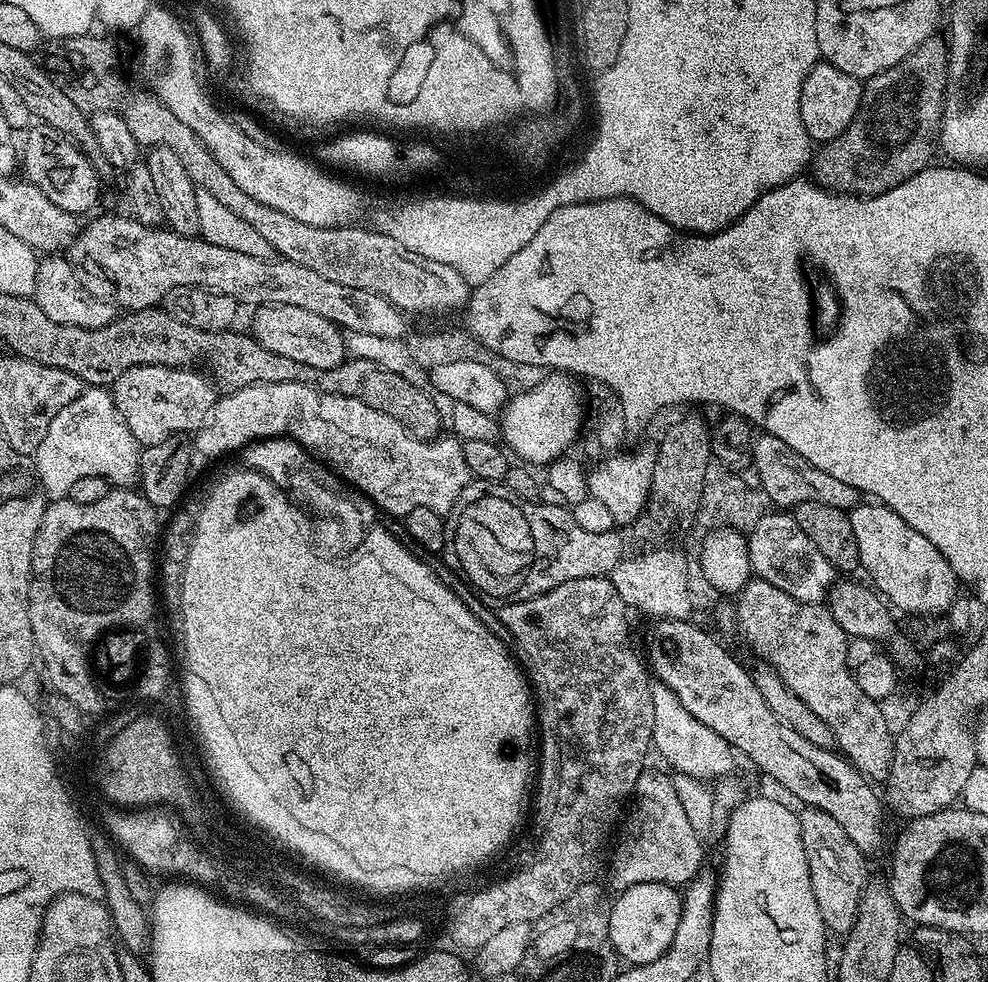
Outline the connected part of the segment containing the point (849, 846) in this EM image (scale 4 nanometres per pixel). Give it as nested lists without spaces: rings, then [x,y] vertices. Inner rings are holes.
[[[801,807],[798,812],[800,829],[802,830],[802,846],[806,850],[806,858],[810,866],[810,886],[814,890],[814,898],[818,902],[818,910],[824,919],[824,927],[829,933],[837,932],[840,938],[848,935],[854,926],[860,896],[869,883],[868,868],[864,865],[865,853],[850,842],[846,830],[817,808]]]

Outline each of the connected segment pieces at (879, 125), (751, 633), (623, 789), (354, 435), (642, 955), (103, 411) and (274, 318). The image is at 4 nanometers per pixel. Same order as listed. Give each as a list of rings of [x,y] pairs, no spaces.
[[[933,34],[929,40],[922,42],[898,66],[882,70],[882,74],[872,76],[863,85],[864,93],[858,114],[850,126],[838,138],[827,141],[824,148],[815,153],[810,165],[810,176],[821,188],[829,192],[838,192],[842,196],[859,196],[867,198],[877,196],[894,186],[902,186],[914,174],[933,163],[932,155],[938,152],[938,141],[942,136],[945,123],[946,103],[944,95],[948,92],[950,77],[948,45],[939,35]]]
[[[759,578],[749,579],[744,588],[739,592],[735,601],[736,623],[735,631],[740,631],[740,636],[752,647],[752,652],[757,661],[771,664],[775,668],[778,678],[786,682],[786,686],[830,726],[836,739],[835,747],[842,753],[844,759],[858,769],[869,781],[887,781],[888,768],[892,765],[892,745],[894,743],[893,729],[888,729],[888,720],[877,701],[866,698],[858,686],[853,669],[848,662],[848,637],[830,614],[824,604],[807,604],[790,598],[784,590],[770,586],[765,580]]]
[[[595,576],[594,578],[578,578],[574,582],[564,582],[562,586],[556,586],[546,594],[538,594],[526,602],[514,602],[513,604],[501,604],[498,608],[498,615],[502,626],[510,630],[512,635],[511,643],[516,644],[515,651],[522,657],[523,667],[530,681],[531,691],[534,693],[534,704],[538,709],[538,775],[534,780],[534,796],[536,792],[536,816],[540,819],[541,832],[538,832],[538,839],[542,842],[543,851],[538,862],[527,869],[519,876],[505,875],[500,881],[489,883],[489,889],[484,892],[479,887],[476,890],[478,897],[471,899],[459,899],[456,901],[456,910],[453,911],[452,926],[448,930],[451,938],[457,940],[464,948],[478,950],[494,938],[494,934],[499,934],[505,926],[511,926],[518,922],[526,922],[535,925],[543,916],[550,914],[554,906],[566,902],[578,890],[578,886],[593,883],[596,867],[600,864],[600,855],[604,852],[604,843],[608,840],[608,835],[612,832],[612,827],[616,824],[616,819],[620,816],[620,811],[624,808],[624,803],[629,803],[630,797],[636,791],[636,783],[641,772],[645,771],[644,759],[648,756],[648,748],[653,747],[652,727],[654,726],[654,702],[652,701],[652,684],[649,669],[645,661],[638,653],[632,649],[632,640],[628,637],[628,615],[630,609],[622,602],[618,590],[614,590],[611,579],[608,576]]]
[[[266,382],[221,395],[200,431],[195,433],[194,448],[199,455],[201,452],[204,456],[224,456],[227,452],[239,453],[240,449],[253,444],[255,440],[268,440],[272,436],[287,436],[289,440],[297,440],[303,448],[327,464],[341,480],[355,491],[364,493],[373,505],[377,504],[382,511],[396,518],[403,518],[417,506],[430,506],[430,510],[447,514],[452,511],[464,487],[470,483],[466,458],[462,458],[464,446],[459,439],[419,440],[411,436],[398,421],[390,418],[390,414],[382,414],[382,410],[374,410],[374,406],[358,402],[358,398],[319,392],[310,384],[298,382]]]
[[[642,882],[623,889],[617,896],[620,897],[612,900],[610,910],[610,942],[617,957],[628,966],[649,964],[654,958],[662,958],[678,930],[678,918],[682,914],[681,893],[670,884]]]
[[[88,386],[74,402],[55,415],[48,427],[46,438],[42,438],[42,446],[38,446],[34,454],[34,463],[45,497],[49,501],[62,500],[67,497],[70,486],[78,482],[78,478],[101,476],[108,480],[109,485],[117,488],[132,488],[140,479],[141,451],[142,445],[136,441],[134,434],[130,434],[130,426],[124,421],[124,415],[116,409],[111,391],[104,386]]]
[[[265,304],[255,309],[256,317],[252,320],[251,335],[255,336],[266,350],[274,350],[274,354],[282,354],[294,362],[302,362],[302,366],[310,366],[318,370],[330,370],[343,364],[346,359],[346,336],[334,322],[322,318],[322,314],[310,314],[310,310],[301,310],[299,306],[274,306]]]

